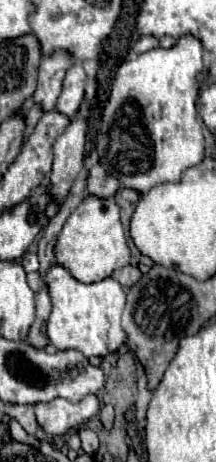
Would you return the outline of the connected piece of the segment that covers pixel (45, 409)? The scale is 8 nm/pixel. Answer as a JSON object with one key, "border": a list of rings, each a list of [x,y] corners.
{"border":[[[89,394],[79,402],[55,398],[47,404],[35,404],[37,424],[51,436],[65,436],[69,428],[77,428],[81,422],[85,424],[97,412],[99,400],[95,394]]]}

